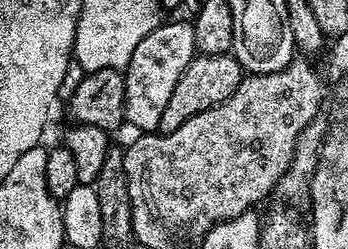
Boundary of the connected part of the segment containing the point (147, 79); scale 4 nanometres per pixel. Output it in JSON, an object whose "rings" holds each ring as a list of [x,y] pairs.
{"rings":[[[186,19],[161,22],[157,28],[150,30],[142,42],[138,42],[138,50],[134,50],[134,58],[130,58],[128,67],[123,69],[124,85],[126,86],[126,106],[124,107],[124,119],[130,125],[140,128],[141,133],[147,134],[159,129],[162,122],[162,110],[166,110],[166,102],[170,102],[170,94],[174,94],[174,86],[178,86],[178,78],[182,78],[182,70],[197,55],[194,42],[194,30]]]}

